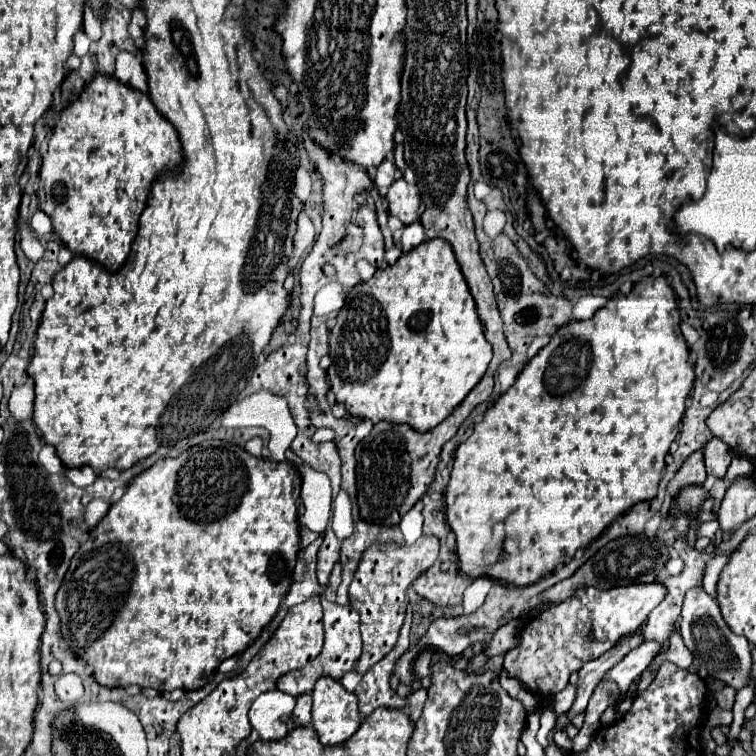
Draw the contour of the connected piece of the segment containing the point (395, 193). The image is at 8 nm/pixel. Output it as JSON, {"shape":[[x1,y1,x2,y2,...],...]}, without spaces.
{"shape":[[397,179,387,193,389,213,397,217,403,225,409,225,421,217,421,197,419,189,413,183,407,183,405,179]]}

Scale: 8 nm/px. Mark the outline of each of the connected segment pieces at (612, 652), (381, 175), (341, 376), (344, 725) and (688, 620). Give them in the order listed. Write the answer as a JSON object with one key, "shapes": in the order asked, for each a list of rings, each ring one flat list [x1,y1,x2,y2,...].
{"shapes":[[[635,631,633,635,625,637,621,643,617,643,613,649,609,649,607,653,603,653,601,657,585,663,579,671,579,681,577,681,577,695,575,695,575,703,573,707,567,711,567,717,575,717,577,713,583,713,587,707,589,697,593,695,593,689,599,685,601,677,613,669,629,651,633,651,635,647,639,647,645,641,641,631]],[[383,159,381,165,377,167,375,185,377,187,389,187,393,181,395,181,395,163,389,159]],[[445,239,423,241,411,253,401,255,395,265,377,269,369,281,355,285,335,321,329,333,329,355,333,361,327,369,335,401,343,403,351,417,409,425,419,433,433,429,453,413,481,381,493,355,491,345,483,337,475,301]],[[321,677,315,683,315,691,313,691,313,721,311,723,323,745,339,745,347,741,361,725,361,715,357,709,355,693,345,691,345,687,331,677]],[[693,587,685,593,679,633,683,637,685,647,695,655,695,661,697,663,705,661,711,677,721,679,735,689,741,689,749,681,747,677,749,677,749,671,753,665,749,641,743,635,735,635,727,629,721,613,719,613,719,605,717,605,715,597,707,595,703,591,703,587]]]}

